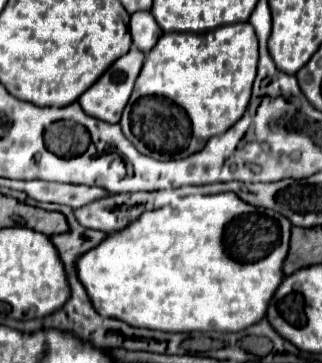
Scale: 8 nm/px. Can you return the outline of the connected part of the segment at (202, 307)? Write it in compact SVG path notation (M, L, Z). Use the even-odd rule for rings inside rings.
M224 192L224 194L216 194L216 196L184 196L184 198L176 198L172 204L166 204L158 210L144 212L132 224L122 228L120 232L108 234L106 240L102 240L96 248L92 248L84 256L78 256L76 274L78 274L78 280L84 284L88 298L92 298L92 306L96 308L96 312L100 312L100 316L124 320L126 324L136 326L136 328L150 328L150 330L162 330L162 332L210 332L210 330L240 332L266 316L268 302L272 300L274 290L278 288L278 284L284 278L282 264L288 254L290 228L292 228L292 224L280 212L250 206L250 204L242 202L232 192Z

